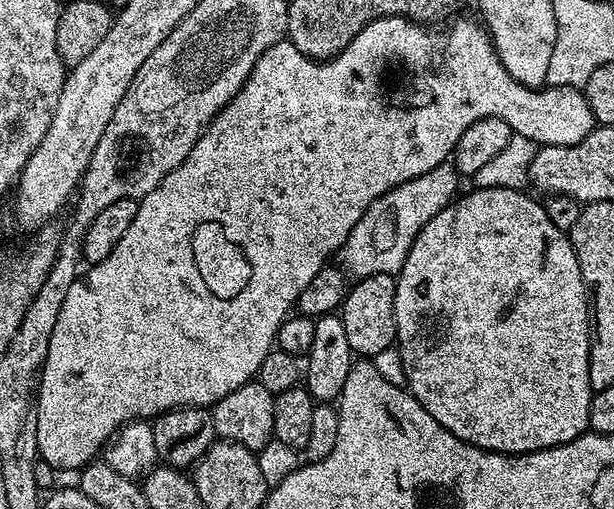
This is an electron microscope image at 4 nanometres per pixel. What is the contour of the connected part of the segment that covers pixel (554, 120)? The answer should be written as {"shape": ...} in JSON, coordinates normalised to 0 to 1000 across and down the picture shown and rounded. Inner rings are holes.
{"shape":[[[621,33],[594,49],[577,71],[573,84],[560,92],[560,100],[534,120],[510,118],[490,104],[469,77],[436,92],[436,100],[417,116],[417,132],[410,132],[410,147],[404,147],[397,171],[391,171],[386,187],[349,228],[313,297],[306,297],[306,312],[300,312],[287,336],[275,340],[243,383],[225,395],[221,430],[215,430],[195,477],[182,485],[182,501],[148,519],[117,556],[104,585],[104,603],[98,603],[91,642],[85,642],[85,666],[78,674],[78,697],[68,723],[68,750],[62,756],[59,870],[62,896],[73,912],[77,906],[88,921],[132,925],[171,884],[186,853],[212,827],[251,823],[277,804],[298,804],[301,796],[347,800],[353,788],[365,784],[365,776],[384,768],[384,760],[415,747],[423,713],[430,713],[440,688],[448,684],[454,642],[484,601],[489,572],[495,572],[495,564],[515,548],[518,534],[542,507],[537,503],[542,497],[546,503],[555,491],[573,446],[586,438],[586,422],[593,422],[593,415],[599,415],[599,407],[606,407],[619,383],[638,375],[638,367],[691,344],[704,336],[704,328],[728,322],[743,281],[749,281],[749,265],[756,265],[769,242],[790,230],[821,234],[832,263],[860,273],[878,289],[936,285],[967,255],[971,240],[953,181],[935,171],[889,171],[878,179],[840,163],[840,155],[827,147],[821,126],[811,120],[809,100],[787,43],[751,33],[739,37],[748,41],[735,39],[725,53],[702,53],[661,33]]]}

